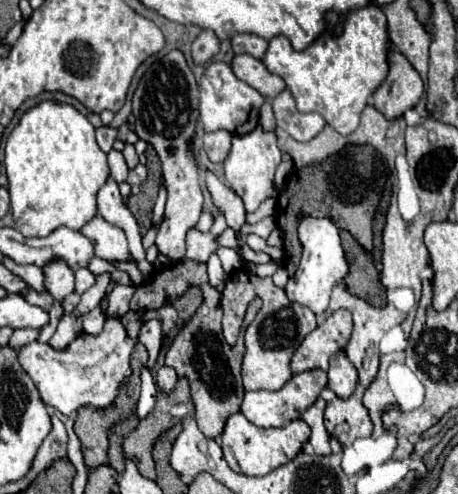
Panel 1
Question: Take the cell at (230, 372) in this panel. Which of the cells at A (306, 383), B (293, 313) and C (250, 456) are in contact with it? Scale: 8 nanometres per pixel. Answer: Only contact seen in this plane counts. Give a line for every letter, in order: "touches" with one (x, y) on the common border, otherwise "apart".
A: touches (242, 401)
B: touches (241, 373)
C: touches (227, 421)

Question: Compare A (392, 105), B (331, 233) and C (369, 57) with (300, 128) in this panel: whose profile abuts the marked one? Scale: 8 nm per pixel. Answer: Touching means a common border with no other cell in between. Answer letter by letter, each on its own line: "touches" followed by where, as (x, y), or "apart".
A: apart
B: apart
C: touches (305, 112)

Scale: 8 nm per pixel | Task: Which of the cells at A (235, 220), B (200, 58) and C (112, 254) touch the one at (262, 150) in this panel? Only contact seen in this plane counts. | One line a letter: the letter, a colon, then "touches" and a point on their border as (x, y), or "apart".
A: touches (240, 197)
B: apart
C: apart

